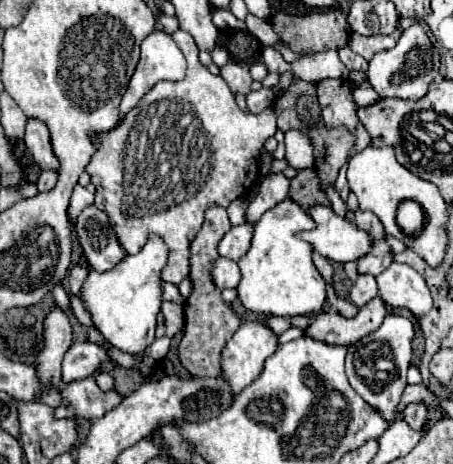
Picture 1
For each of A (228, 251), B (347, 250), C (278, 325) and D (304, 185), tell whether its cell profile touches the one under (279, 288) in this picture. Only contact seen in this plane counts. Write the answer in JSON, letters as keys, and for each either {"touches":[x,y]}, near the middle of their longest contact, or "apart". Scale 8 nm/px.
{"A":{"touches":[250,243]},"B":{"touches":[308,230]},"C":{"touches":[277,315]},"D":{"touches":[297,202]}}

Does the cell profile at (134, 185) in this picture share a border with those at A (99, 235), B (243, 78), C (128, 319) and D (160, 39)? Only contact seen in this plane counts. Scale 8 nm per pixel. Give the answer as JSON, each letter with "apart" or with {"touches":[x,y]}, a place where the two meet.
{"A":{"touches":[113,227]},"B":{"touches":[227,84]},"C":{"touches":[166,245]},"D":{"touches":[163,81]}}

